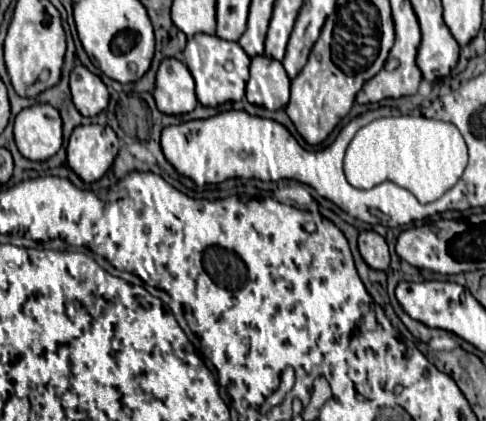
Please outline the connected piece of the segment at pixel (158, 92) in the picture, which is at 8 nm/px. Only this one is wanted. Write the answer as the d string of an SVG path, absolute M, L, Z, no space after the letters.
M164 58L156 74L154 100L162 114L178 116L192 112L198 104L194 94L194 78L178 58Z

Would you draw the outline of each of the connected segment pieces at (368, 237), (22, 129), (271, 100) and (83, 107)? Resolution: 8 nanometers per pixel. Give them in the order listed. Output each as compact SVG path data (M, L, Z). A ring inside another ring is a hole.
M360 232L358 248L364 262L374 270L386 270L390 266L390 254L386 240L376 232Z
M38 104L24 108L14 122L14 140L20 154L32 162L44 162L62 148L62 120L56 108Z
M266 56L252 58L246 100L266 110L280 110L290 100L290 78L280 62Z
M76 64L76 68L72 70L70 92L72 92L74 106L82 116L100 114L110 100L106 84L82 64Z

